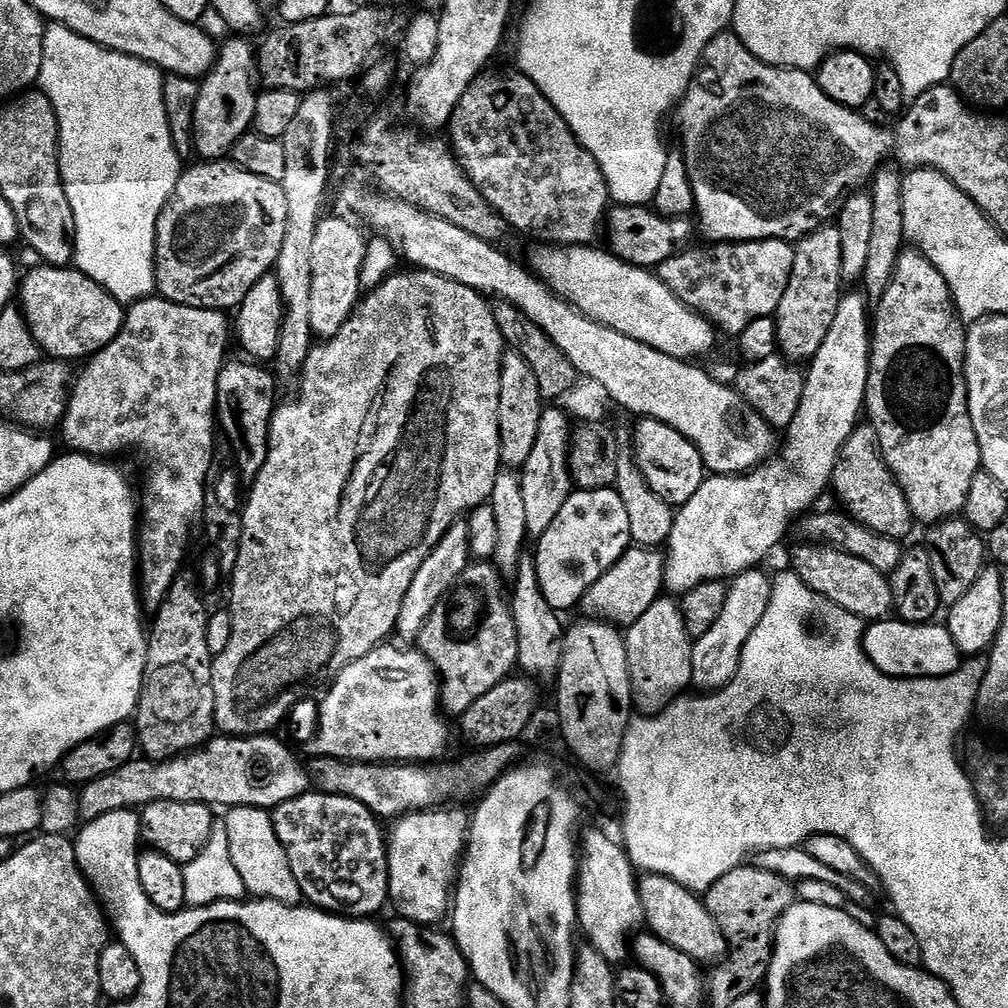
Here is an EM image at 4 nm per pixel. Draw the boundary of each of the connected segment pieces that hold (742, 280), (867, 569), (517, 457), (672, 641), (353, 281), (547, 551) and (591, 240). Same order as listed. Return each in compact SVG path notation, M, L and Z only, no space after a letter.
M786 240L712 242L708 248L689 247L660 263L658 275L682 303L703 316L721 333L740 333L754 318L772 316L794 266L794 247Z
M807 542L797 545L792 552L790 568L799 574L806 586L810 586L810 590L865 622L885 619L893 611L892 582L885 573L874 570L874 566L862 562L862 558L854 558L842 548Z
M508 350L502 358L500 371L500 393L498 394L498 422L500 423L500 462L505 469L523 468L530 450L538 437L538 426L546 401L538 386L538 377L530 370L530 362L522 354Z
M661 596L625 631L632 702L639 715L659 715L691 687L694 642L686 630L680 604L673 600L673 597Z
M323 217L314 232L311 248L310 322L313 335L319 339L333 337L352 315L362 292L360 276L365 261L367 239L342 218Z
M615 487L599 488L598 490L573 491L569 500L562 510L558 511L558 516L554 519L552 525L539 538L534 559L536 569L538 570L538 582L542 586L542 594L546 602L557 610L564 608L575 609L579 605L581 598L618 562L624 557L625 550L632 544L632 535L630 534L630 518L626 515L626 505L622 503L622 498L618 498Z
M513 70L513 72L492 71L485 71L476 77L473 84L466 90L466 94L462 94L451 120L446 125L446 136L451 143L453 154L456 155L456 161L460 163L462 170L470 178L470 182L474 182L474 186L482 194L482 198L486 198L488 205L502 217L509 229L513 228L516 232L525 232L526 235L533 236L536 242L547 242L557 246L595 245L597 243L596 235L599 232L601 235L602 225L606 220L606 213L610 207L610 197L608 183L594 158L594 154L590 154L590 150L581 146L580 140L572 133L570 126L562 118L562 114L558 114L556 107L542 94L542 90L538 90L538 86L531 78L519 70Z

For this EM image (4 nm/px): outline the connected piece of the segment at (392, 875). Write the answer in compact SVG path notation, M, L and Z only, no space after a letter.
M437 806L427 811L409 812L399 817L391 826L391 834L387 837L387 851L389 862L389 894L391 907L396 907L403 919L423 924L425 926L436 926L440 919L447 917L450 905L454 900L454 885L458 880L458 869L462 863L468 829L470 827L470 816L463 812L460 806Z

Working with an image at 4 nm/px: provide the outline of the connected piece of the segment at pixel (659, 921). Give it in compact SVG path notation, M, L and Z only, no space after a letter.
M644 874L639 877L638 883L644 918L647 927L652 927L649 928L651 935L682 950L682 954L697 962L716 962L728 955L730 942L724 937L718 922L708 913L708 907L697 893L665 876Z

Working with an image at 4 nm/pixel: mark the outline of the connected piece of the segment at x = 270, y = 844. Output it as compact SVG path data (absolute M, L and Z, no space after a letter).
M234 808L223 821L228 831L230 858L242 874L245 893L262 900L277 900L283 904L299 905L302 895L290 866L286 850L275 833L271 815L263 808Z

